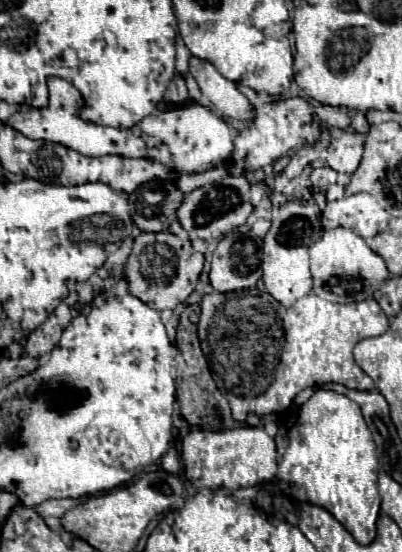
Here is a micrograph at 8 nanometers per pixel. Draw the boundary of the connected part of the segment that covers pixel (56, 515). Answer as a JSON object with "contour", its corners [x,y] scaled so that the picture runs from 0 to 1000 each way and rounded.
{"contour":[[[162,902],[162,906],[122,906],[122,909],[107,909],[92,928],[102,931],[102,938],[112,942],[112,949],[127,957],[127,960],[147,960],[152,957],[152,942],[157,935],[167,931],[167,924],[177,924],[182,917],[201,913],[201,906],[192,902]]]}

